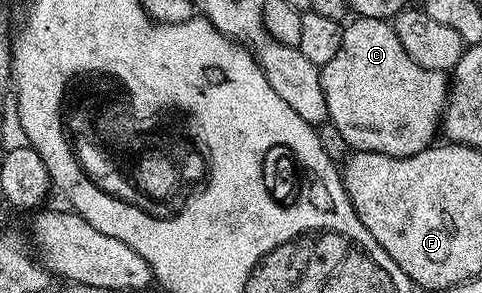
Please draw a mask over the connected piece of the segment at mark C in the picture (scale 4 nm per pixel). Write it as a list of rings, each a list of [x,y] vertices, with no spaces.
[[[360,17],[354,21],[343,26],[337,56],[319,72],[327,121],[345,136],[352,151],[368,150],[408,158],[427,149],[441,130],[448,75],[441,70],[426,70],[413,61],[401,48],[390,21]]]

